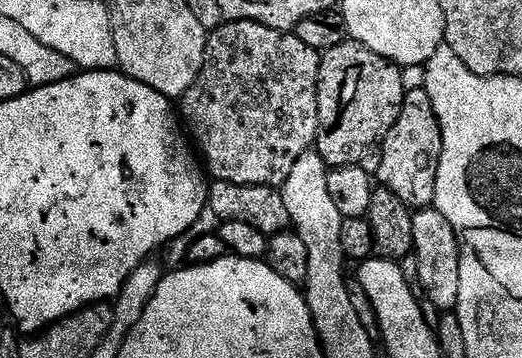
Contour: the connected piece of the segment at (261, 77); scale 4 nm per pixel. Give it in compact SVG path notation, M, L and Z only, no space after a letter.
M252 20L224 22L218 29L208 35L207 53L205 54L203 68L199 71L199 76L193 82L193 86L189 86L187 93L181 97L181 120L189 133L190 139L193 141L194 147L197 149L198 155L201 157L202 163L205 165L206 171L215 180L224 180L230 184L240 184L241 186L265 186L276 190L282 189L283 183L286 182L289 173L293 170L293 166L297 164L297 158L301 158L306 152L312 151L315 146L317 130L319 129L320 59L321 56L318 51L305 45L300 38L291 32L273 30L269 26L258 24Z

